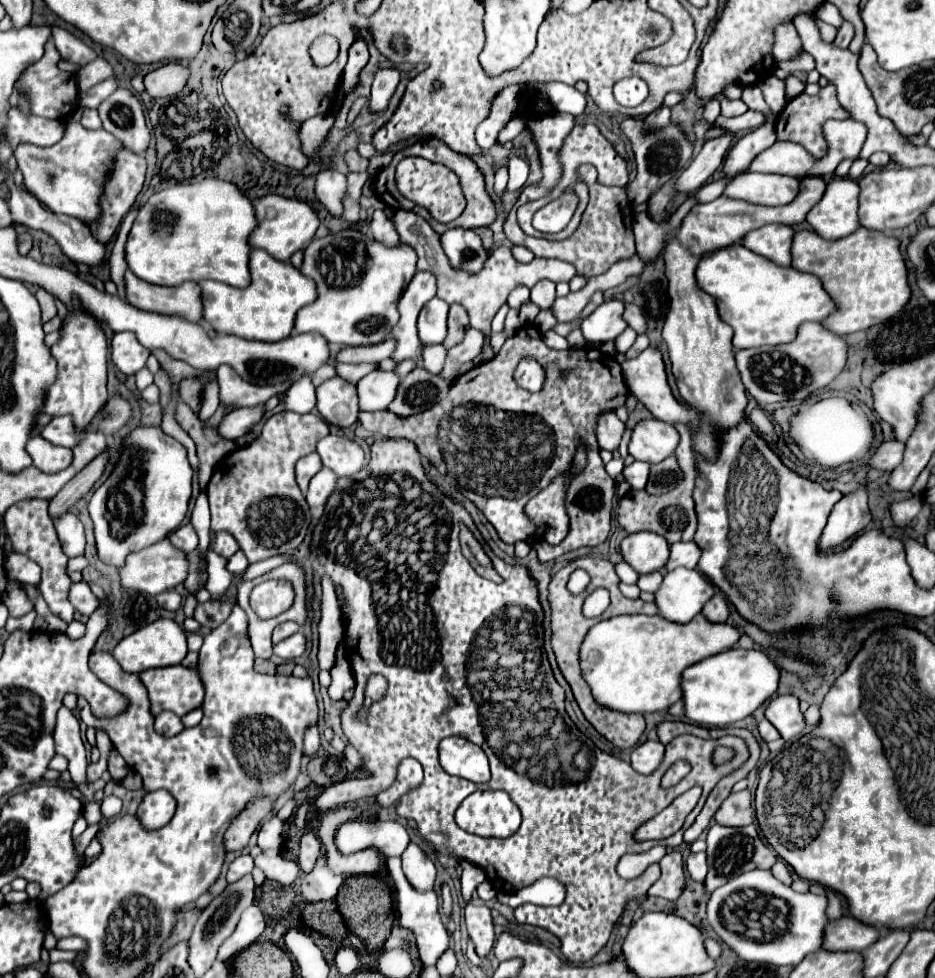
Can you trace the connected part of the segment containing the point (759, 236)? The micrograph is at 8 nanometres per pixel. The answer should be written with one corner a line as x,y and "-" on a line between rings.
764,225
764,227
750,231
742,239
742,243
750,251
778,265
788,267
792,263
792,251
790,251
792,237
794,237
794,229
790,225

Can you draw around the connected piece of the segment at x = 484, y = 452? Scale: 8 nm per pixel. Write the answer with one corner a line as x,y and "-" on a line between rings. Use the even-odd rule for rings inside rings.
524,325
516,331
512,339
504,343
502,351
494,359
476,365
462,377
456,377
450,387
450,395
432,409
426,409
424,413
410,417
396,417
390,411
360,411
358,421
364,429
378,431
384,437
402,437
414,441
420,453
428,455
430,463
440,471
440,475
454,479
458,489
462,489
462,495
470,499
486,515
486,519
494,525
504,543
516,543
532,537
536,527
524,515
524,505
538,491
548,487
552,477
570,467
570,459
574,455
576,445
588,445
588,465
580,475
572,477
572,483
568,487
566,509
570,515
570,531
566,539
556,547
548,543
534,543
539,560
548,562
578,547
596,547
608,539
616,481
604,471
604,463
600,459
600,447
596,441
596,417
604,411
616,411
618,407
622,407
626,395
628,385
614,357
604,355
598,349
550,349
544,343
544,337
536,329
536,325
-
522,357
542,357
546,381
542,389
536,393
522,389
514,381
514,371

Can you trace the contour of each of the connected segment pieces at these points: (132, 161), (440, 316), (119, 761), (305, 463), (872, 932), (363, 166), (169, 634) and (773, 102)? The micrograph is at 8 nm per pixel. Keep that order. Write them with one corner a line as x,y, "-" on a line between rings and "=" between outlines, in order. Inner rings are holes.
128,149
116,155
110,181
106,183
102,195
102,217
98,225
92,225
92,233
100,241
108,243
110,237
118,231
122,219
134,205
138,193
142,191
144,173
146,173
144,155
136,155
=
434,297
430,299
418,317
418,337
426,345
442,343
446,337
446,317
448,317
448,303
=
112,749
110,751
110,761
108,761
108,771
113,779
122,780
129,772
129,767
123,757
116,751
=
310,453
302,459
298,459
298,463
296,463
296,483
298,483
302,493
308,491
308,483
320,471
320,467
322,467
322,461
320,461
318,453
=
844,915
836,921
830,921
826,927
824,949
828,951
864,951
880,937
880,931
874,925
862,923
852,915
=
348,149
344,153
344,161
346,161
346,165
348,165
348,169
352,173
360,173
360,171
366,171
368,169
368,159
362,159
358,155
358,151
354,151
354,149
=
158,619
158,621
150,623
148,627
142,627
140,631
124,637
124,641
120,641
112,651
114,659
128,673
142,673
142,671
154,669
154,667
178,665
186,657
186,653
188,653
188,649
186,649
186,633
172,619
=
766,77
762,83
760,83
760,89
766,97
766,103
774,109
774,111
780,111
786,103
786,91
784,91
784,79
778,79
778,77

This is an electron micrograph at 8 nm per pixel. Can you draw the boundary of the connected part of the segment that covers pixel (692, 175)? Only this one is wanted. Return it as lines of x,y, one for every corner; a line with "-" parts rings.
728,131
720,137
714,137
712,141
706,141
702,151
696,155
696,159
692,159
690,167
678,177
676,189
682,193
698,191
714,175
714,171
722,165
724,157
730,151
734,141
736,141
734,131

